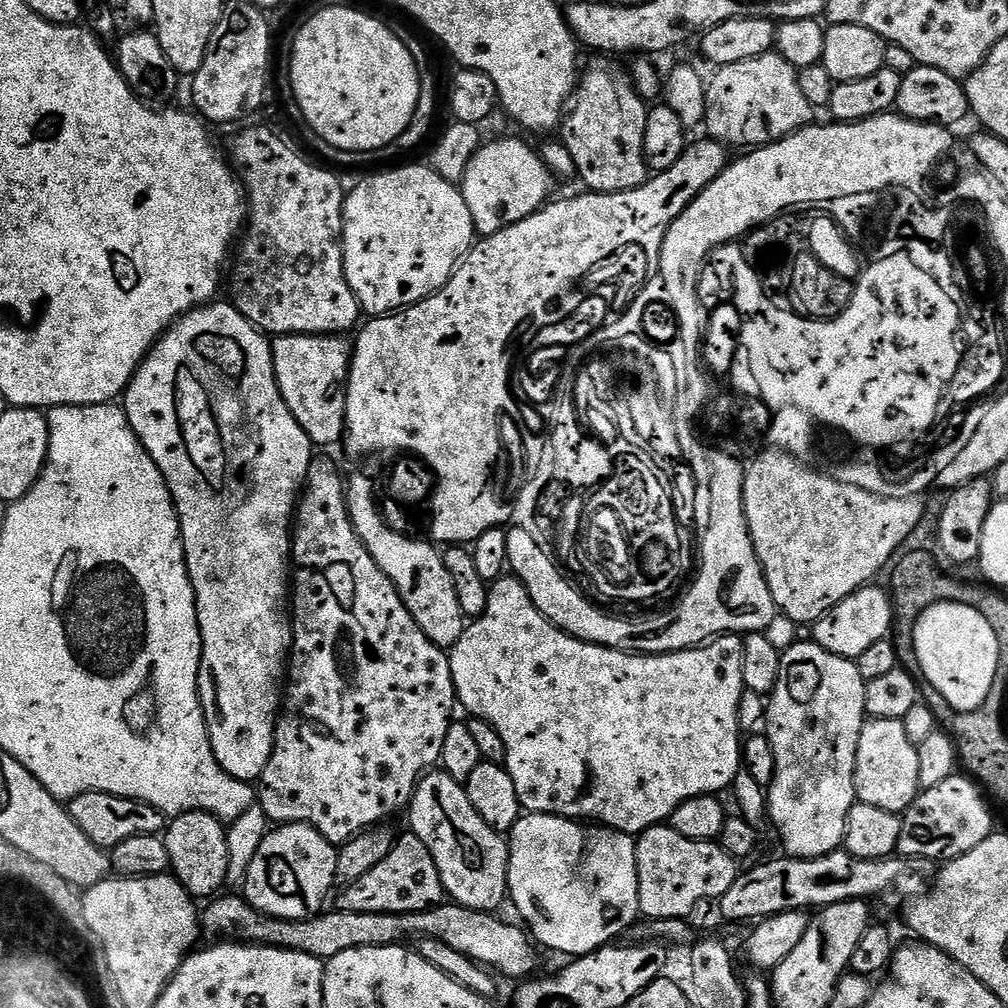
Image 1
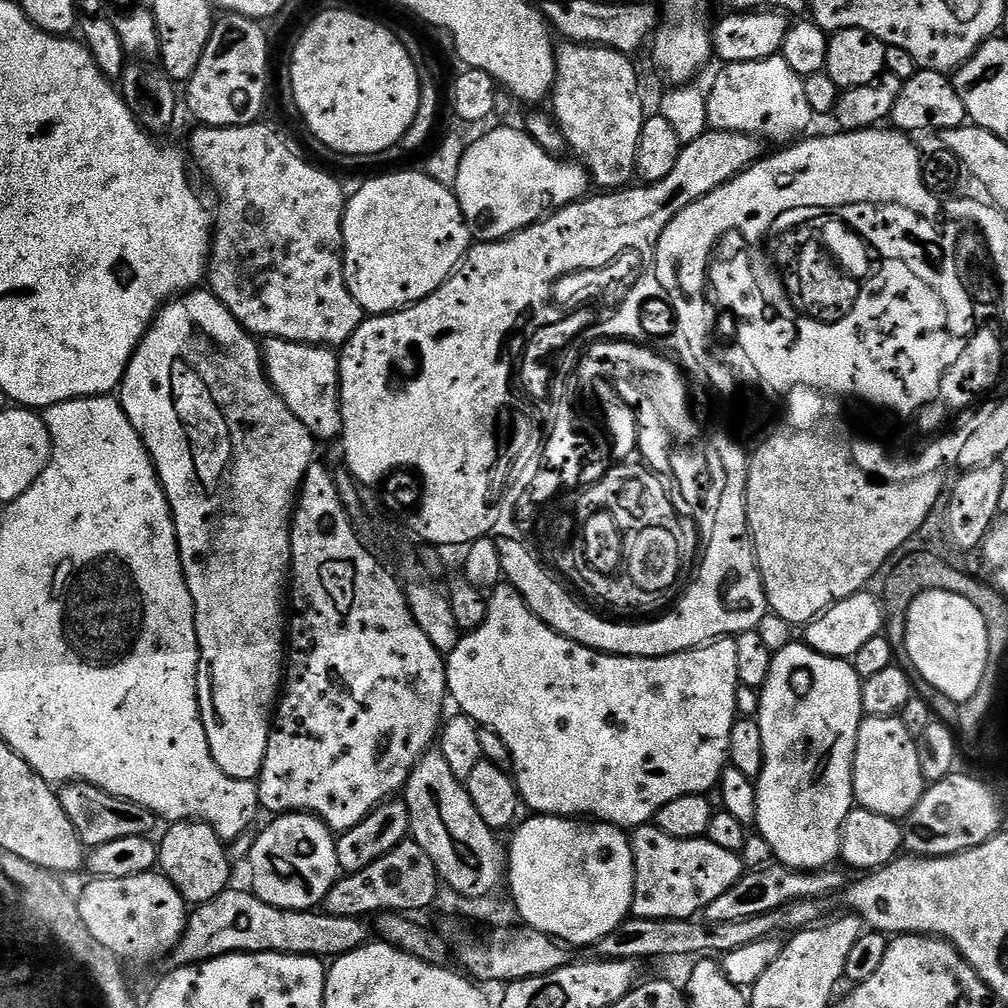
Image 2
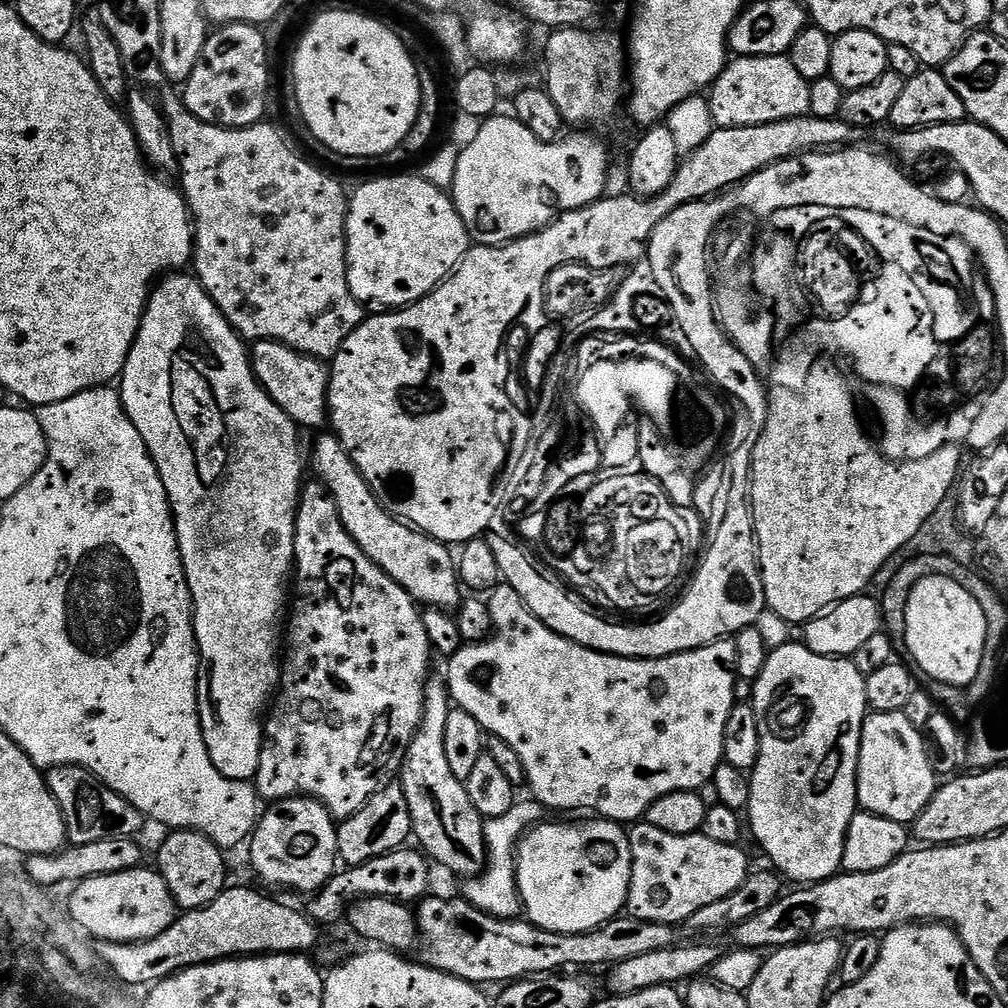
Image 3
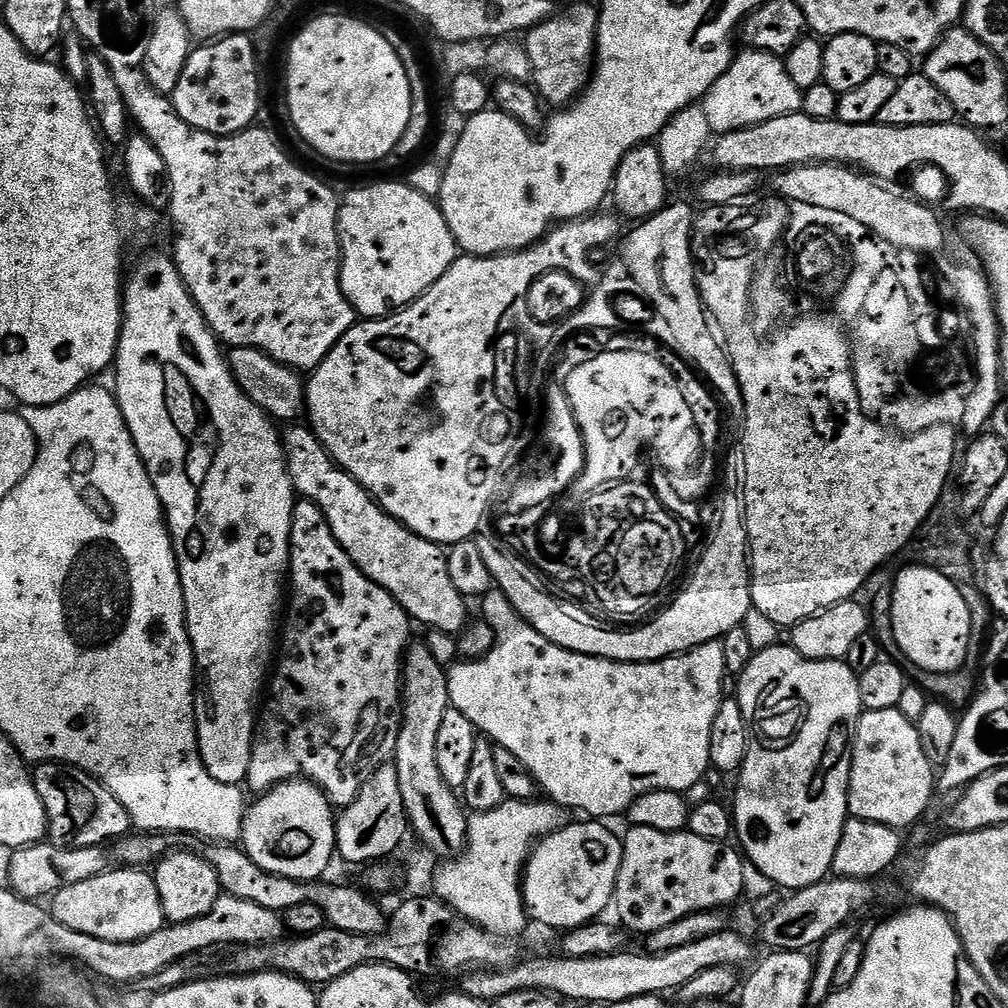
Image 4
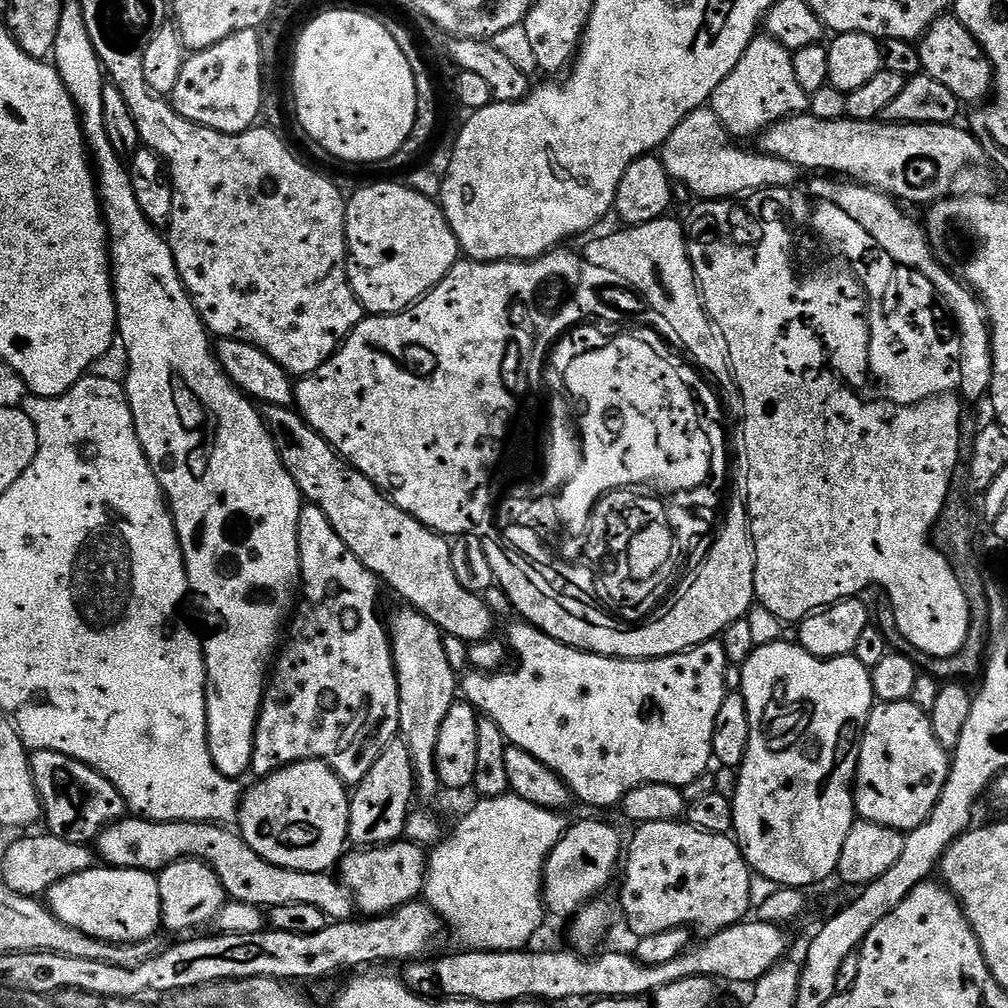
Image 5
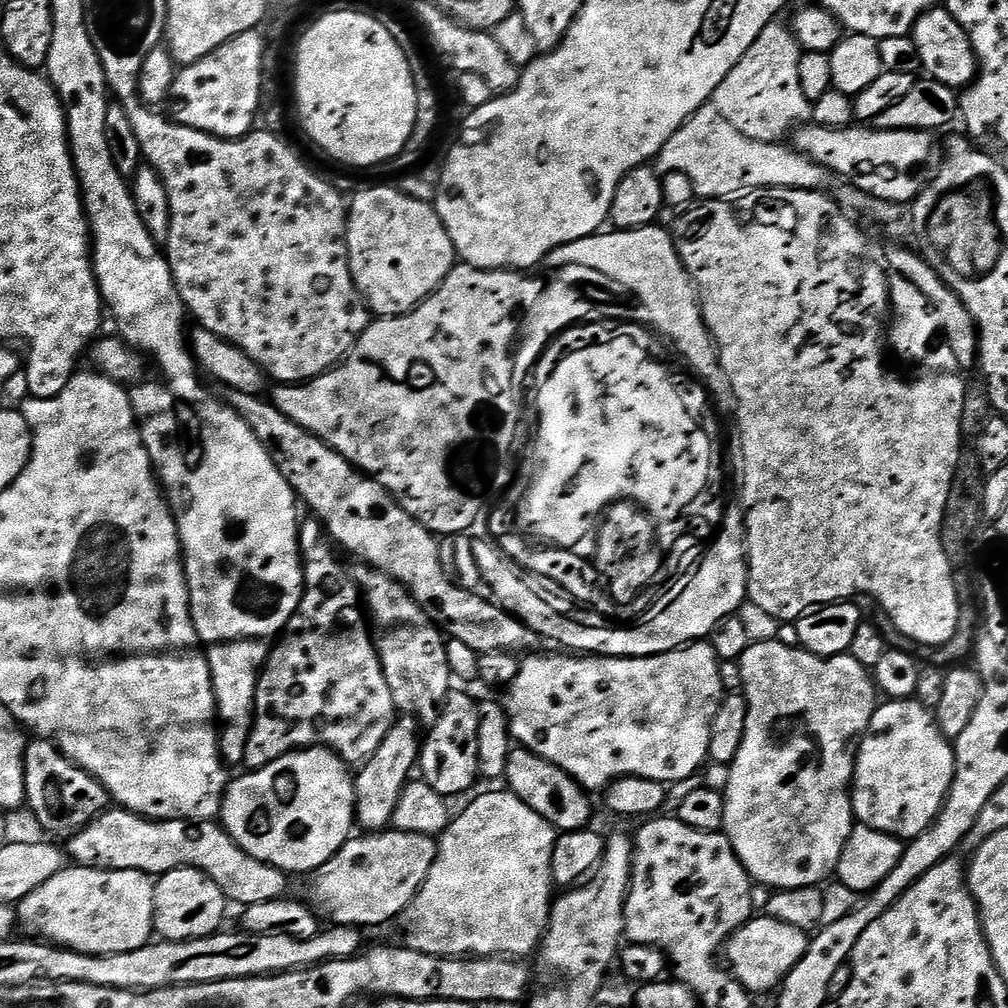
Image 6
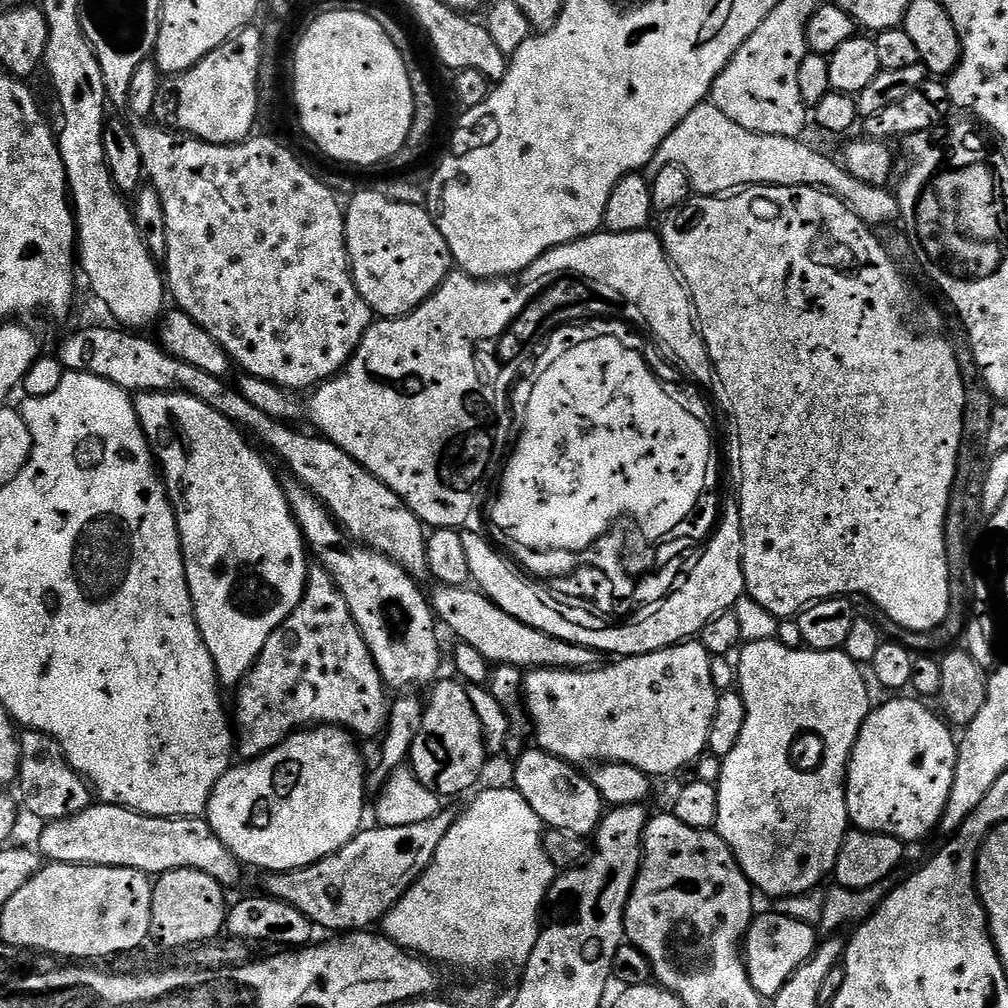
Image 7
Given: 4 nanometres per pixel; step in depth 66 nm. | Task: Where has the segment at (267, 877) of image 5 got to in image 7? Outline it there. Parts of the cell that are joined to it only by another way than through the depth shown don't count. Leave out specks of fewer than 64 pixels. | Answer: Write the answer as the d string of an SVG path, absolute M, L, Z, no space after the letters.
M94 802L86 810L70 818L49 820L40 832L38 852L45 861L53 864L85 864L86 866L106 866L107 868L129 868L148 873L149 877L159 878L165 872L193 868L202 874L210 874L221 888L231 890L243 878L245 869L240 859L214 834L207 819L194 816L143 816L117 804Z

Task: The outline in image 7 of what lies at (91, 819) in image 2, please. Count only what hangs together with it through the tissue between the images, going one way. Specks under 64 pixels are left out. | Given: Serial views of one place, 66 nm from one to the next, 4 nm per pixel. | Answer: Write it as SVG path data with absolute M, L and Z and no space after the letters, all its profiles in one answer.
M24 730L20 738L20 769L16 775L20 784L19 803L32 816L37 816L40 822L70 818L94 803L94 792L87 780L72 769L64 751L58 746L54 737L45 732Z

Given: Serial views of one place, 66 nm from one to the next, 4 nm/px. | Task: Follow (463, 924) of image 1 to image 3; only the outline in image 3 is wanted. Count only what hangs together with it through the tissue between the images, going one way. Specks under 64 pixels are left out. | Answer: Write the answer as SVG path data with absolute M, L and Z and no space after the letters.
M228 886L214 902L177 915L176 921L158 938L139 940L135 944L102 940L95 949L100 963L121 985L151 986L176 972L199 964L213 964L216 960L265 954L308 954L312 947L315 949L321 943L320 932L307 911L300 909L299 912L288 904L279 904L252 888Z

